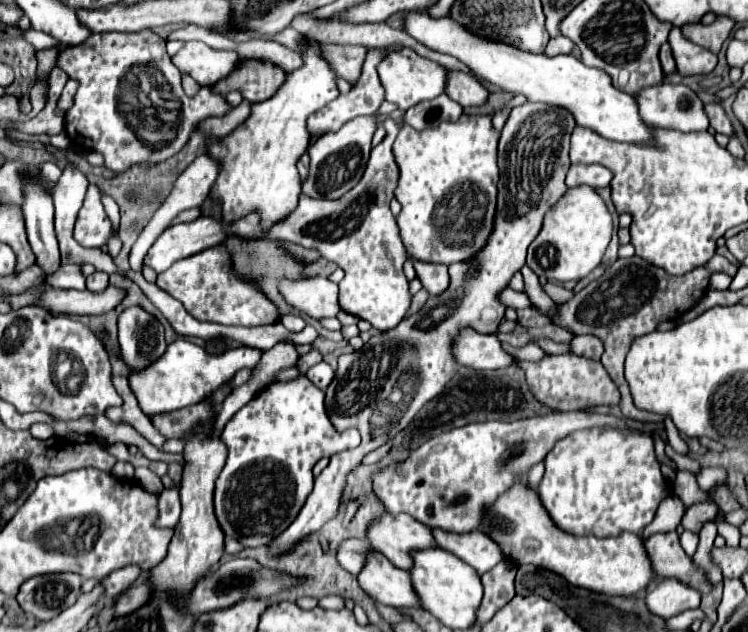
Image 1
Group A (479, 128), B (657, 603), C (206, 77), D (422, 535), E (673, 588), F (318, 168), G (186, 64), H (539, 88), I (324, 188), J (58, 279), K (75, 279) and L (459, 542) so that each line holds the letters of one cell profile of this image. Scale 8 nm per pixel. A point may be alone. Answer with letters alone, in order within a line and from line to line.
A
B E
C G
D
F I
H
J K
L

